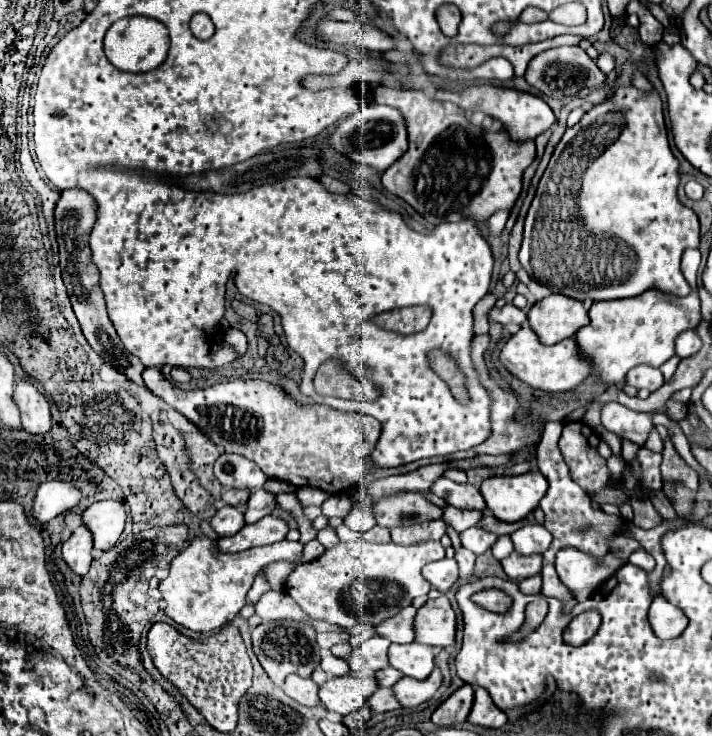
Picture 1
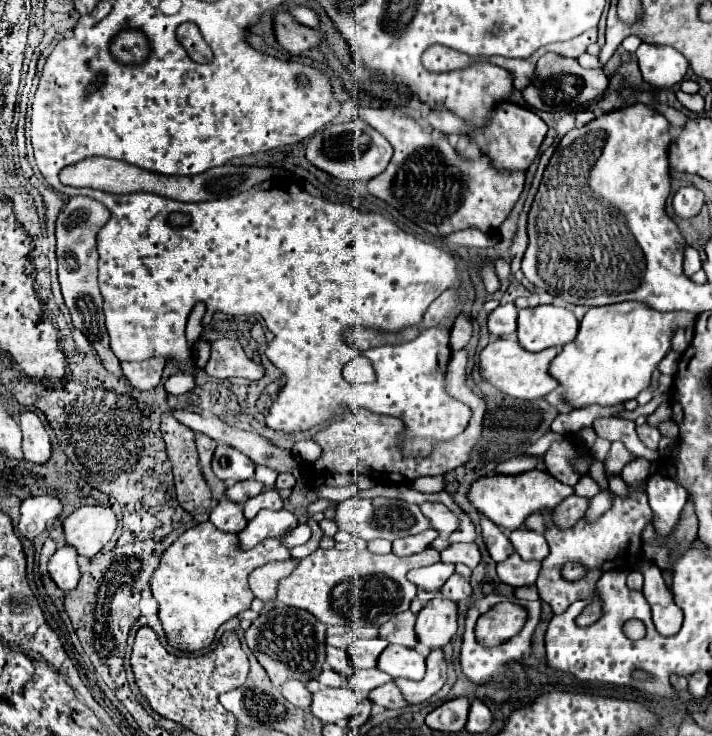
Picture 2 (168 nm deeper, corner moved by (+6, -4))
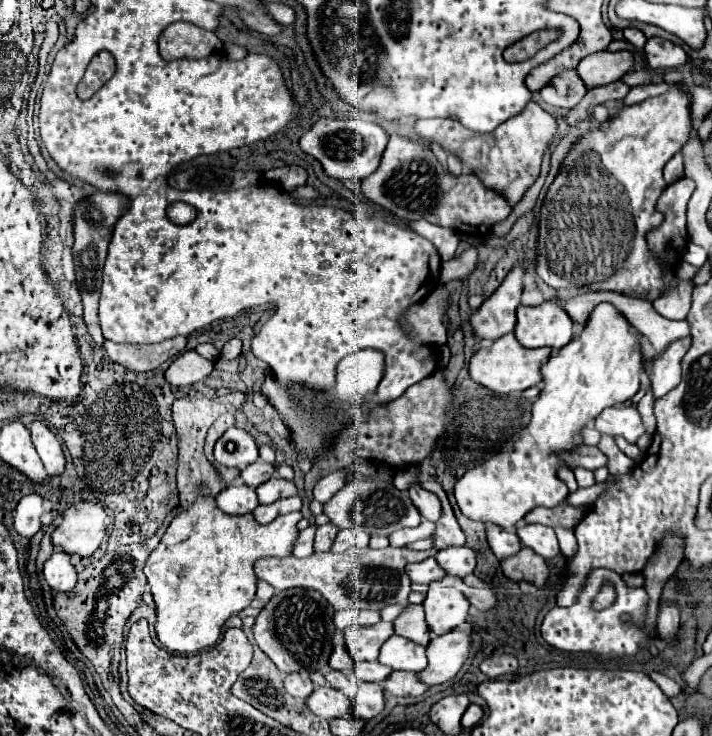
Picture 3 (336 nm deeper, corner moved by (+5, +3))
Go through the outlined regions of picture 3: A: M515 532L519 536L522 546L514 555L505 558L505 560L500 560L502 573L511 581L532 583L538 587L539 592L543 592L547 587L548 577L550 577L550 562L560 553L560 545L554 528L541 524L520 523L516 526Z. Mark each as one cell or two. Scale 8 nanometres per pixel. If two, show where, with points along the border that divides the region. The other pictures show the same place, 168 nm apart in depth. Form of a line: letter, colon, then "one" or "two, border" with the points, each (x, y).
A: two, border (522, 546), (528, 546), (550, 561)

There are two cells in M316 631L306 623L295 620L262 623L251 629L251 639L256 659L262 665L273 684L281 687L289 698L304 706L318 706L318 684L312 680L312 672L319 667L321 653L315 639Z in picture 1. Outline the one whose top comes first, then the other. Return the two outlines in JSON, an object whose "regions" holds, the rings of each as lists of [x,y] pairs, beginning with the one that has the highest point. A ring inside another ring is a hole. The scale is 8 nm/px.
{"regions":[[[[295,620],[262,623],[251,629],[254,654],[273,684],[282,688],[285,678],[290,674],[298,674],[303,678],[311,677],[313,670],[319,667],[321,661],[316,634],[310,625]]],[[[290,674],[285,678],[282,689],[289,698],[293,698],[298,704],[309,707],[320,704],[318,684],[312,680],[312,677],[303,678],[298,674]]]]}

